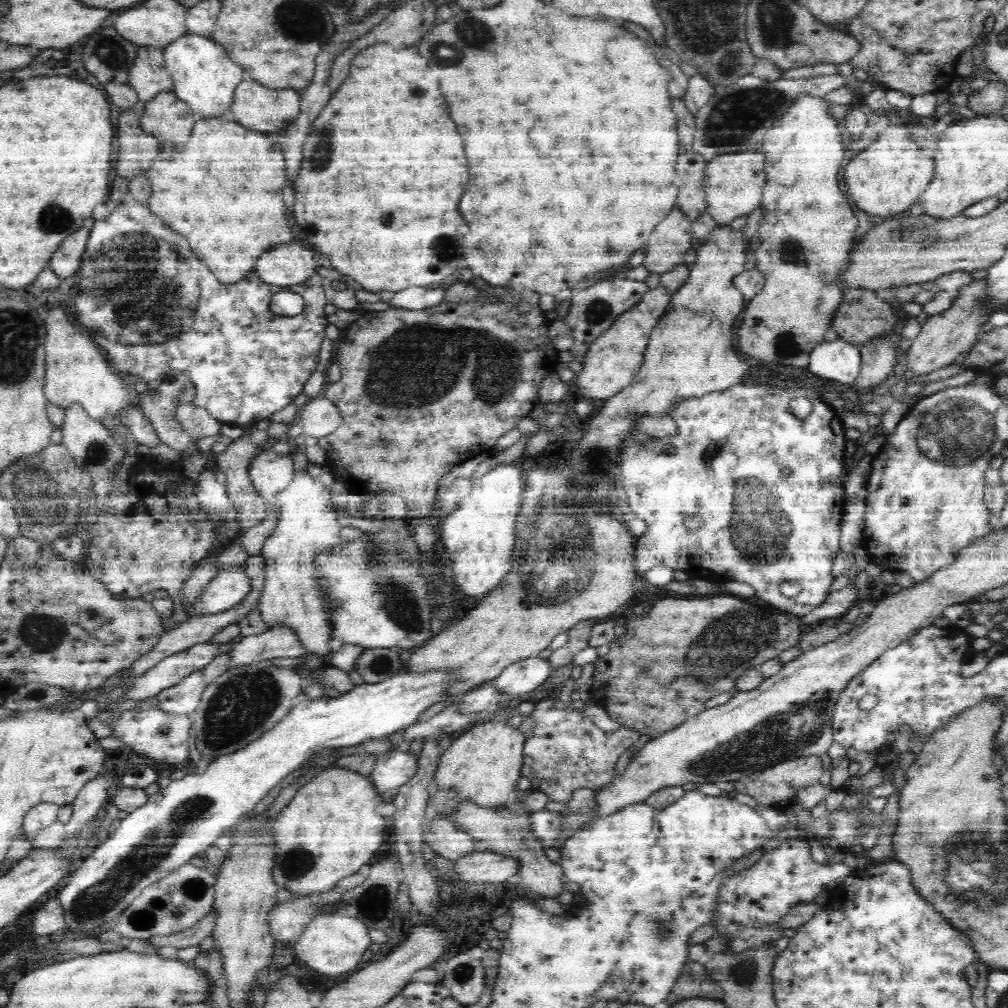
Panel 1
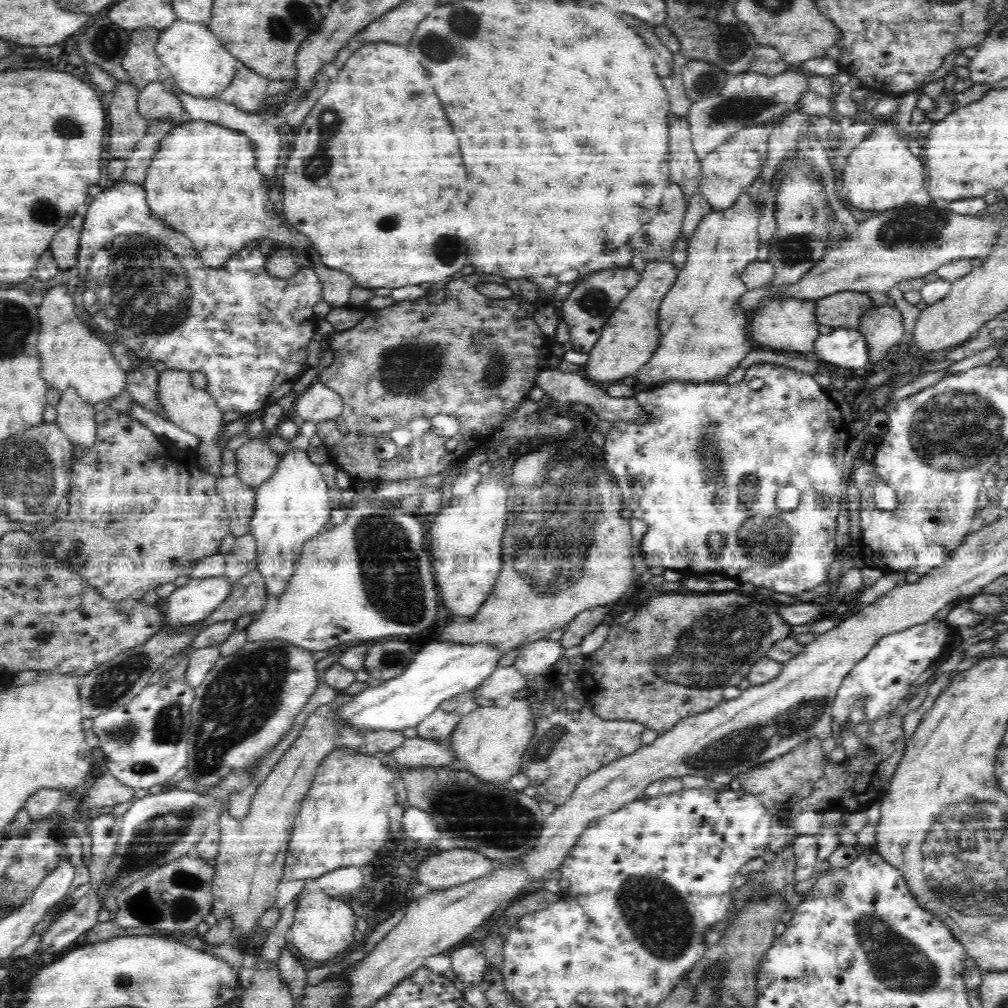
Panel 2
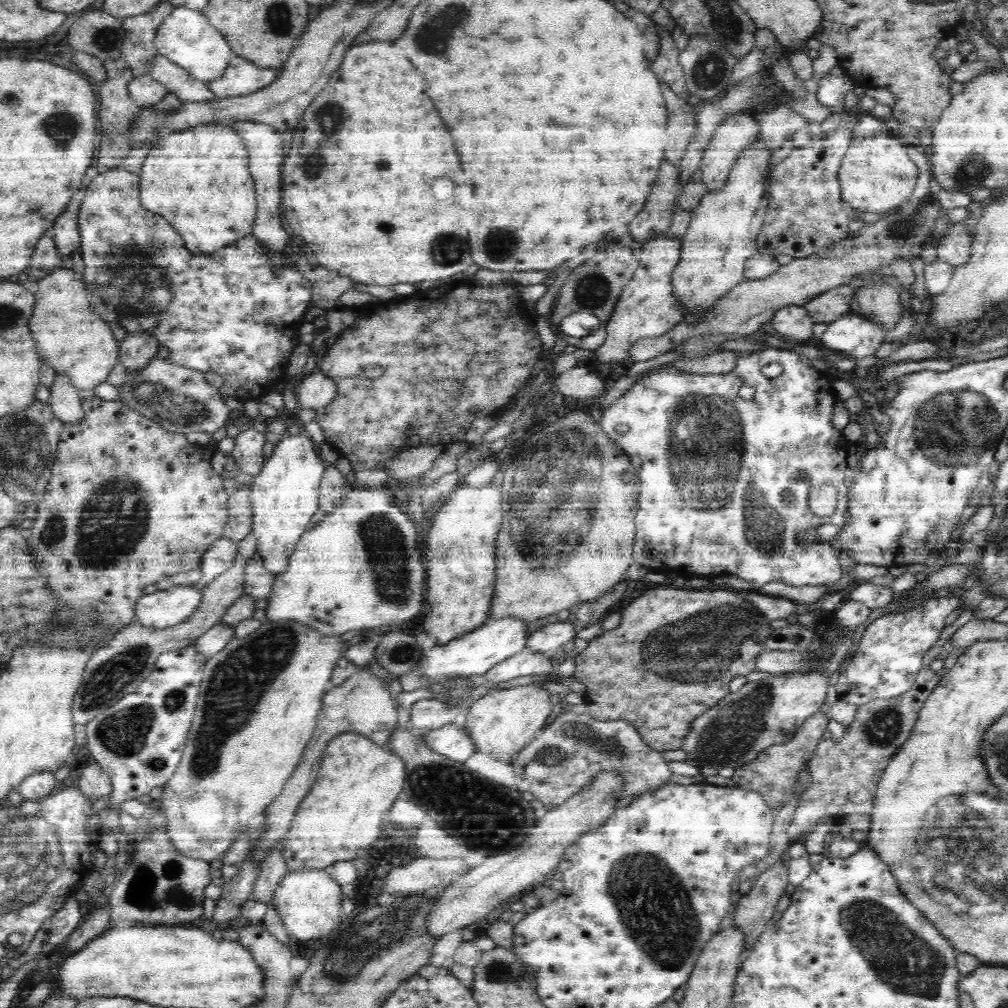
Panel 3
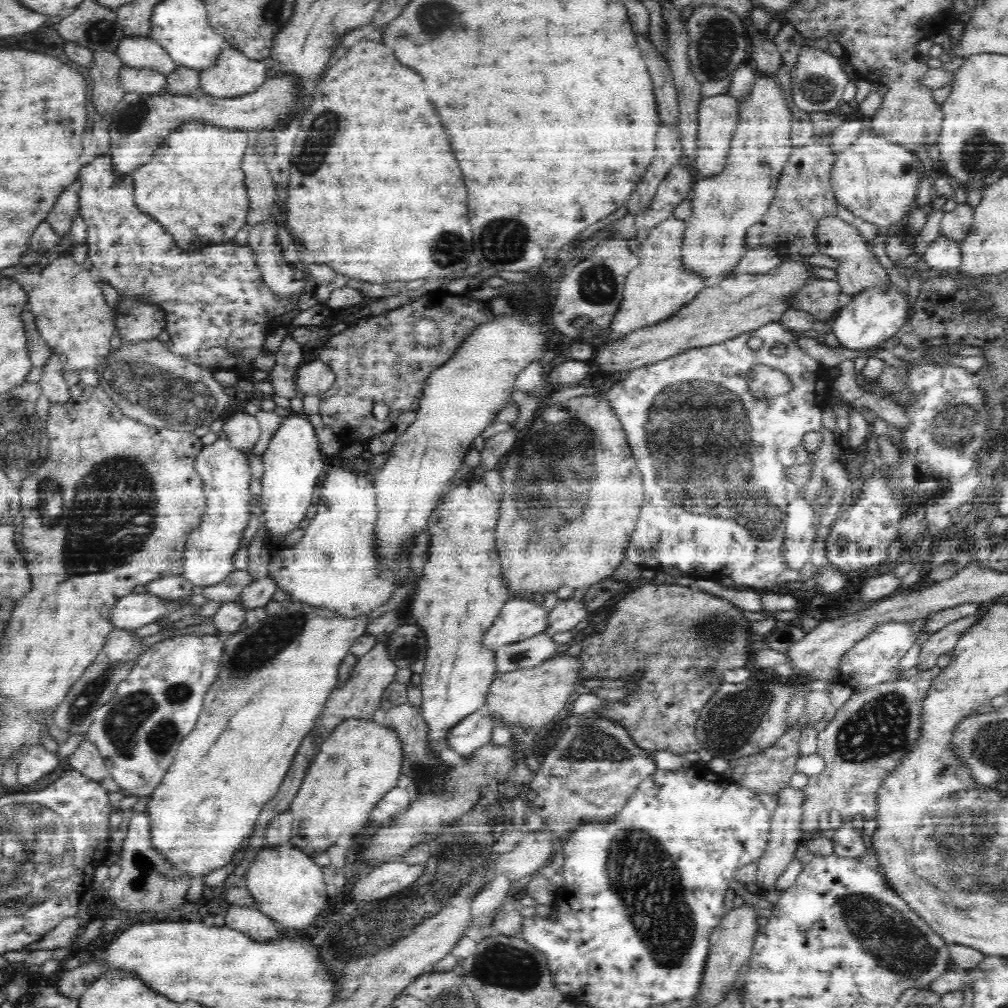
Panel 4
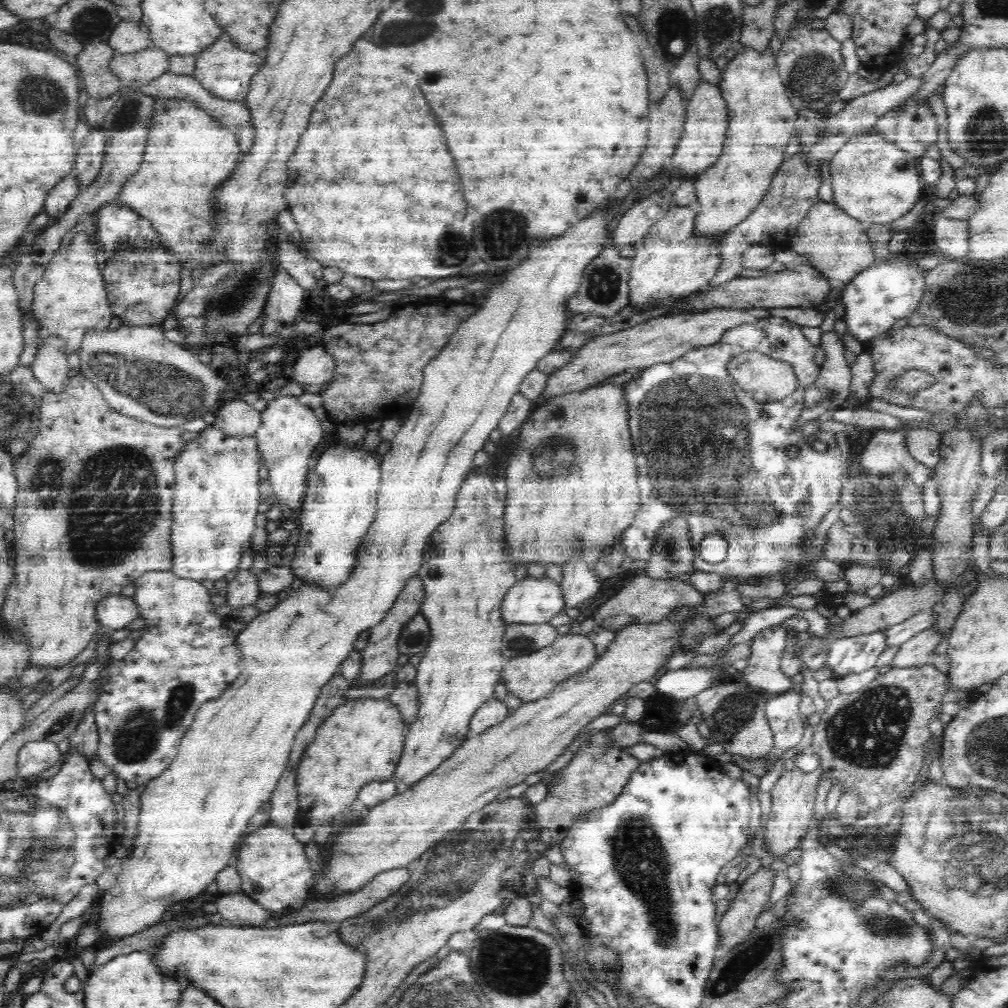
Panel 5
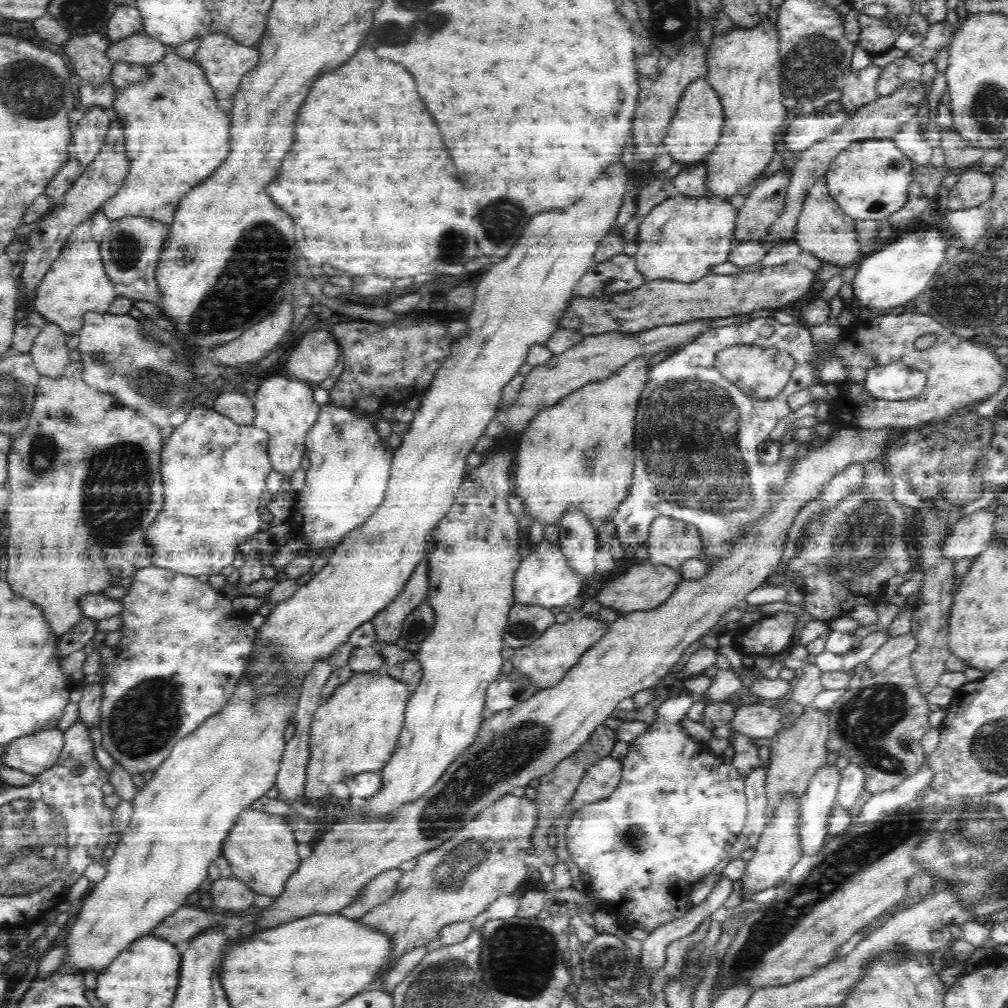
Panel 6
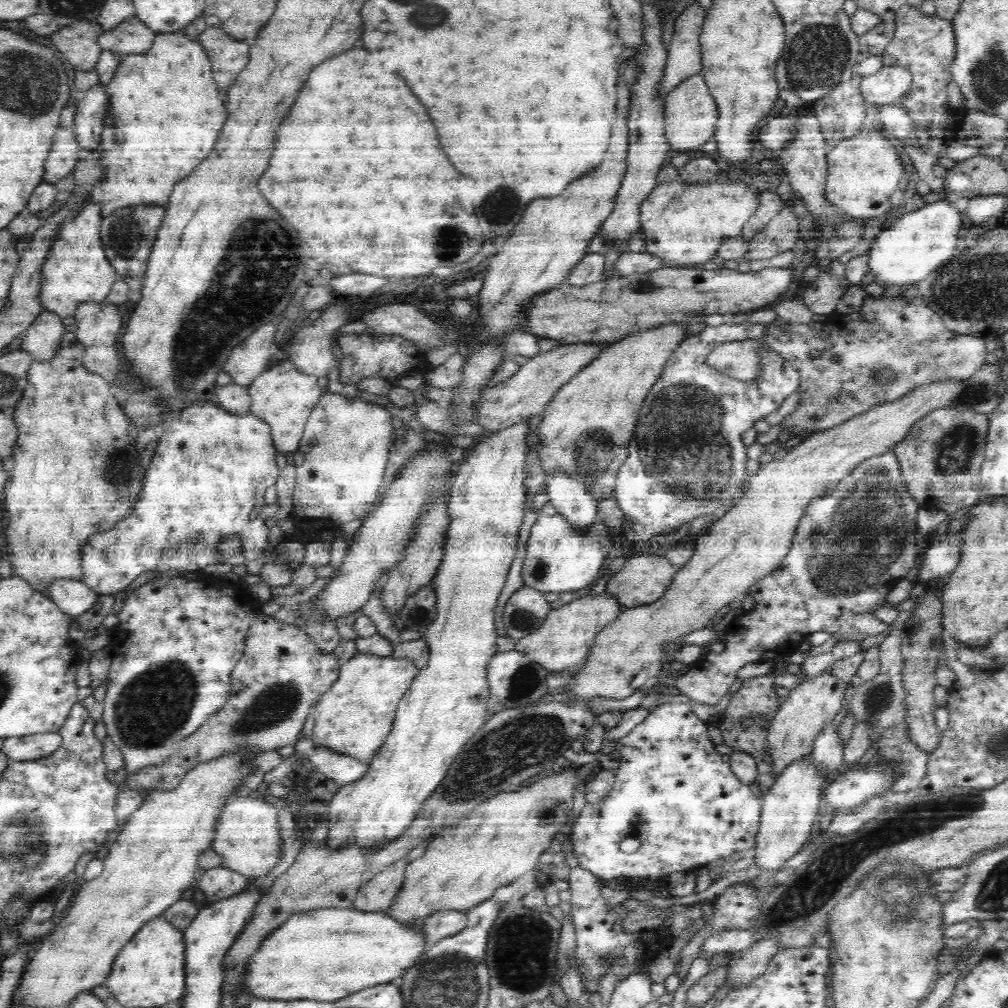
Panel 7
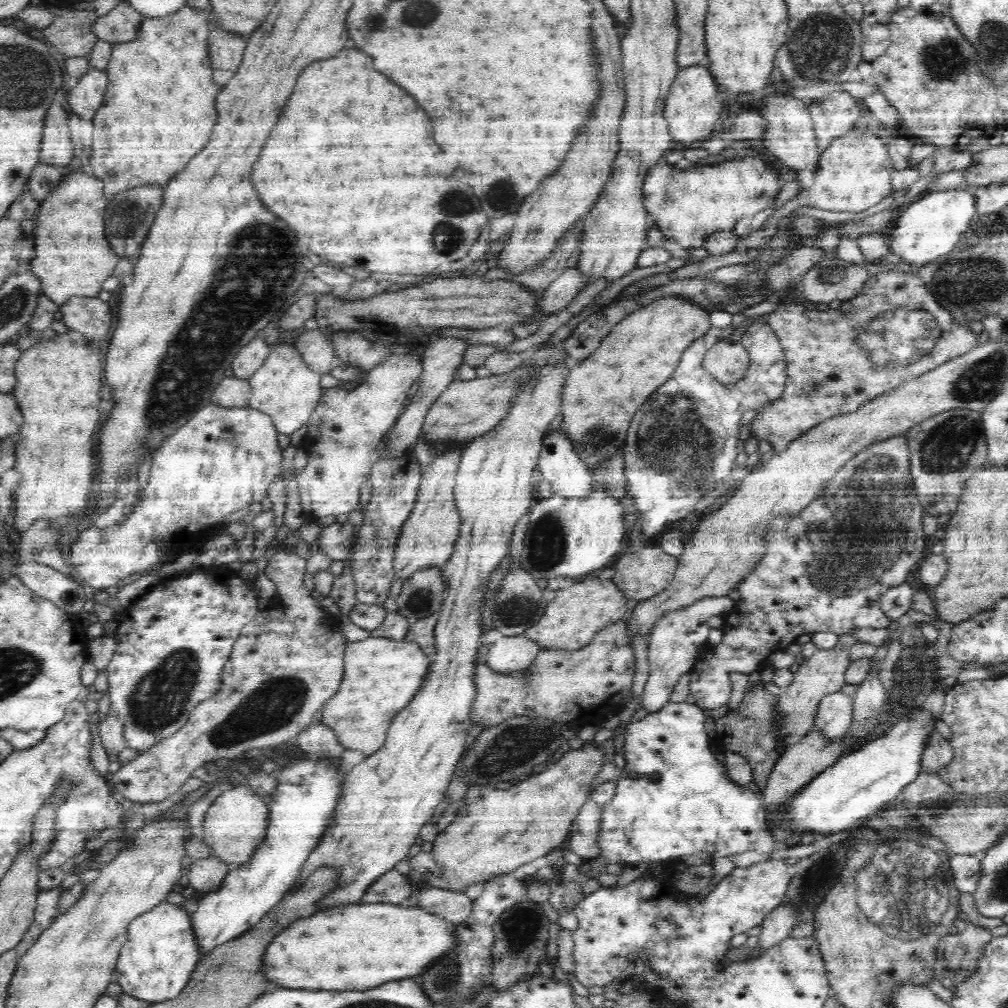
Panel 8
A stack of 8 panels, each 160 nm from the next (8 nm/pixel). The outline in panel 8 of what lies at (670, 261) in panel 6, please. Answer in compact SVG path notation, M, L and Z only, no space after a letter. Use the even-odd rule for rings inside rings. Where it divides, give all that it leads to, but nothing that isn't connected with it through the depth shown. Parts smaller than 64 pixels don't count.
M660 157L645 173L642 195L644 208L652 215L652 220L656 222L663 236L668 240L674 240L682 248L689 249L703 247L706 236L722 230L732 231L736 222L770 208L781 188L782 182L778 180L778 173L760 158L720 160L720 164L703 162L699 166L678 169L675 165L663 162L663 157Z

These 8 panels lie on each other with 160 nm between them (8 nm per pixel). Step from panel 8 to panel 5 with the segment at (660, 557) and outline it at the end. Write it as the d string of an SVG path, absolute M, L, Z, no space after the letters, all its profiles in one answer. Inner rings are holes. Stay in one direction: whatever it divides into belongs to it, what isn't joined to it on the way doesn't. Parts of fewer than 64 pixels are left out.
M675 577L634 578L628 586L624 586L616 596L612 596L604 606L592 614L597 626L617 632L629 623L642 623L644 621L660 621L670 611L682 606L696 608L704 600L703 594L696 590L690 583L676 580Z

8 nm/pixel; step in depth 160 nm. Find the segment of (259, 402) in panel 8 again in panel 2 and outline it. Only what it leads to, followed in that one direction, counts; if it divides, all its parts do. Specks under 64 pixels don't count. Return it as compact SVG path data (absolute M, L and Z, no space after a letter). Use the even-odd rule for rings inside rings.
M302 450L288 452L282 462L278 462L273 476L255 491L251 533L256 539L257 569L264 577L267 596L279 595L288 585L304 542L330 525L332 501L320 466L310 462Z

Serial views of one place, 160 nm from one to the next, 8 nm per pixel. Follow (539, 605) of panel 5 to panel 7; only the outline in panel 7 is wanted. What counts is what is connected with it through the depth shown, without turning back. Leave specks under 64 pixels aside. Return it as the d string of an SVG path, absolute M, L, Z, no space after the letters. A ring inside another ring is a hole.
M540 513L531 527L531 534L526 543L526 553L521 576L524 585L530 585L538 592L571 592L576 594L580 588L588 589L588 584L598 576L602 562L606 562L606 552L600 552L598 538L608 540L608 529L598 522L589 525L576 525L568 521L562 513L553 516Z

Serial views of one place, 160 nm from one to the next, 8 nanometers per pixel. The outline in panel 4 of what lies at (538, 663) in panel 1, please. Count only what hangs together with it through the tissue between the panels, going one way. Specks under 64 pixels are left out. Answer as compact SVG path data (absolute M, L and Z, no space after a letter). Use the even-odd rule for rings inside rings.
M575 597L569 600L560 600L549 615L549 623L544 632L550 636L560 634L560 632L568 632L581 620L587 618L587 611L584 597L581 600Z

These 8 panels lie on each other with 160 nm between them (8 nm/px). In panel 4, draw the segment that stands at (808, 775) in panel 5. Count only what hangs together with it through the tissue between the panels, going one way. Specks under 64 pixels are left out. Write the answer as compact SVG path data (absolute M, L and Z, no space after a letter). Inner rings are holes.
M784 788L784 790L780 792L778 801L780 806L776 808L774 816L770 816L767 848L757 861L758 876L755 883L761 892L774 890L774 886L776 886L780 876L782 876L787 865L793 860L794 853L798 851L800 846L806 846L808 843L808 840L806 840L808 834L804 834L803 830L803 804L807 802L806 792L798 792L798 790L792 790L792 788Z

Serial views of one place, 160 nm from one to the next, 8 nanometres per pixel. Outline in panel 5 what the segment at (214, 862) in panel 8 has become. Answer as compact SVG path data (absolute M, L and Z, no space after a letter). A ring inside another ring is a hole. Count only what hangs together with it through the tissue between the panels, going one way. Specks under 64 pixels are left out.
M243 892L218 894L216 905L223 922L230 925L262 927L262 924L266 924L268 921L268 916L272 915L271 911L260 906Z

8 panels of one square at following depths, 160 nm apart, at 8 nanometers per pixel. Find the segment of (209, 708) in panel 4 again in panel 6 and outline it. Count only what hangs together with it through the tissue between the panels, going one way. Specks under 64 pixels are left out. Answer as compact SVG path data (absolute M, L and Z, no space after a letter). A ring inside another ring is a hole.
M614 164L612 168L608 168L604 172L604 176L600 180L596 180L580 200L574 201L568 205L568 208L564 208L562 212L544 212L544 214L538 214L534 216L528 226L524 228L522 236L516 240L516 244L512 246L512 250L506 254L506 260L500 261L484 278L482 282L475 286L475 299L473 305L469 308L470 315L466 321L468 325L468 332L454 342L450 350L450 356L448 360L444 360L443 367L434 375L434 380L427 391L425 391L420 399L420 407L415 410L415 415L412 421L409 422L410 428L407 433L402 435L400 446L396 450L391 450L392 469L390 470L390 478L387 484L385 492L385 500L380 506L376 507L376 510L372 512L368 520L364 521L364 524L360 524L342 538L342 542L332 548L330 558L327 564L313 577L306 582L304 585L300 585L294 594L280 602L276 606L272 606L271 613L266 617L264 624L257 630L258 636L276 636L276 640L284 640L284 644L288 644L288 656L292 656L292 664L296 664L296 660L300 660L300 664L312 664L312 668L316 666L318 660L324 660L324 658L330 658L332 652L336 652L342 644L349 642L349 636L354 632L355 628L358 628L360 624L371 621L380 610L384 610L393 598L401 592L404 588L405 582L410 576L412 576L413 569L416 568L417 564L427 556L424 552L429 552L430 536L432 531L438 526L438 523L442 518L445 517L445 513L452 508L453 501L456 498L456 492L460 488L464 476L468 474L469 467L466 465L466 457L473 452L476 442L484 436L484 430L486 430L488 424L496 416L496 408L500 403L500 400L504 400L502 397L503 390L511 383L514 376L519 374L520 368L527 364L527 357L530 348L533 345L542 345L547 347L547 342L558 330L558 318L562 316L561 312L565 309L568 304L569 298L574 294L574 289L578 285L578 281L581 279L592 263L594 263L594 254L598 250L602 239L614 228L616 224L616 216L618 211L623 205L624 193L626 192L626 170L622 164ZM238 681L227 706L218 714L208 718L191 735L179 740L174 745L168 758L154 770L152 778L146 781L143 788L138 791L138 795L133 801L131 824L127 830L120 832L120 840L113 843L115 851L106 866L102 882L96 882L94 890L87 894L88 898L82 902L82 910L79 910L78 918L72 924L72 928L68 932L68 938L64 940L64 944L68 946L68 954L64 956L64 960L66 960L66 964L72 966L72 968L66 968L66 970L70 970L73 974L79 974L80 970L88 970L88 968L96 970L96 972L106 970L120 952L129 948L136 940L153 933L153 928L156 928L164 918L176 912L181 906L188 904L188 896L192 892L199 891L202 882L209 878L210 866L222 857L221 846L224 845L225 838L229 836L229 830L233 828L234 822L240 817L240 808L250 808L250 804L265 796L266 792L275 786L280 760L286 746L284 730L288 728L288 724L284 724L284 716L288 716L288 704L264 704L264 712L260 712L260 716L248 716L248 708L244 708L244 700L248 700L248 696L252 696L252 688L248 688L248 684L240 684L240 681Z

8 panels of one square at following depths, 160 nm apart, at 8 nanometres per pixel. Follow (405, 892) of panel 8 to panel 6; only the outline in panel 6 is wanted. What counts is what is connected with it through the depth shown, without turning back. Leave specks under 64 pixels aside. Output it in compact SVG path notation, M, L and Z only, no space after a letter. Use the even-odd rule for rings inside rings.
M400 868L388 870L370 880L366 887L360 890L356 900L347 907L341 908L339 914L342 916L354 916L362 918L367 912L370 912L376 905L384 903L397 890L400 878L403 876Z

